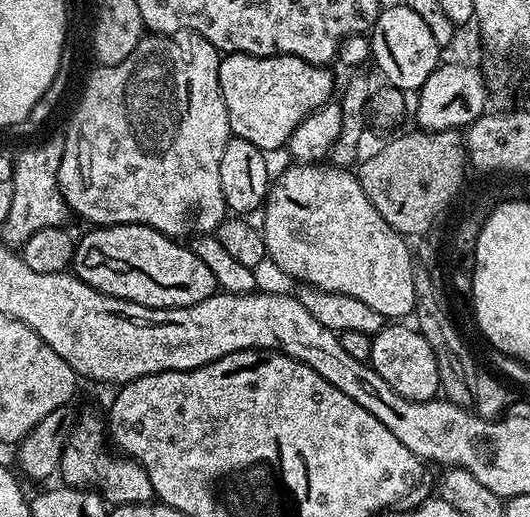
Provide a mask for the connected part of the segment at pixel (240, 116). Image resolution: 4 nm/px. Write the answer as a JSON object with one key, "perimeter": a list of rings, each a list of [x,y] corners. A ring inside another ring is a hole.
{"perimeter":[[[226,54],[221,59],[219,66],[219,86],[223,92],[223,100],[227,104],[227,116],[229,117],[229,123],[233,129],[233,134],[236,137],[247,140],[251,144],[255,144],[260,150],[266,152],[272,152],[277,150],[288,143],[289,137],[295,132],[295,128],[299,128],[299,124],[307,116],[311,116],[311,112],[315,112],[320,106],[326,106],[334,97],[333,95],[333,74],[332,69],[329,66],[316,66],[311,64],[307,60],[299,60],[299,56],[283,56],[282,54],[276,54],[275,56],[251,56],[250,54]]]}

